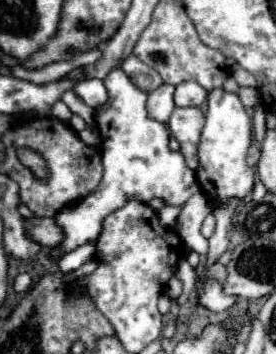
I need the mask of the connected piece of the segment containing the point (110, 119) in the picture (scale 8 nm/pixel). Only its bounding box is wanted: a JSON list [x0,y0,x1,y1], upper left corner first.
[51,69,199,259]

